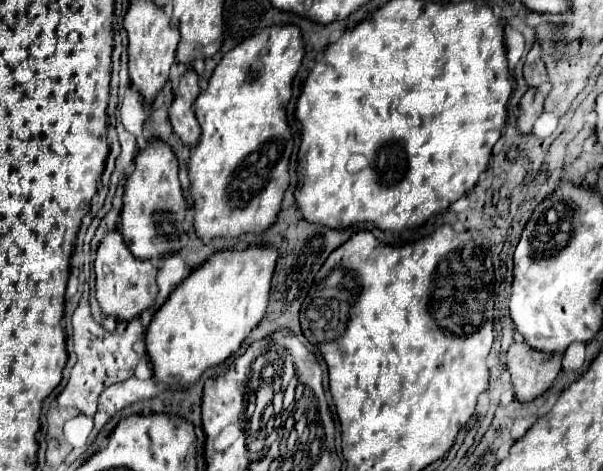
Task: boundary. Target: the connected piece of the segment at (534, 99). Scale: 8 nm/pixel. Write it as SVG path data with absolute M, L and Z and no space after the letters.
M551 83L541 85L541 87L529 87L527 89L527 93L523 95L523 99L519 103L521 109L523 109L523 115L517 121L521 133L529 133L533 129L533 123L541 115L543 103L545 103L545 97L549 95L549 91L551 91Z

